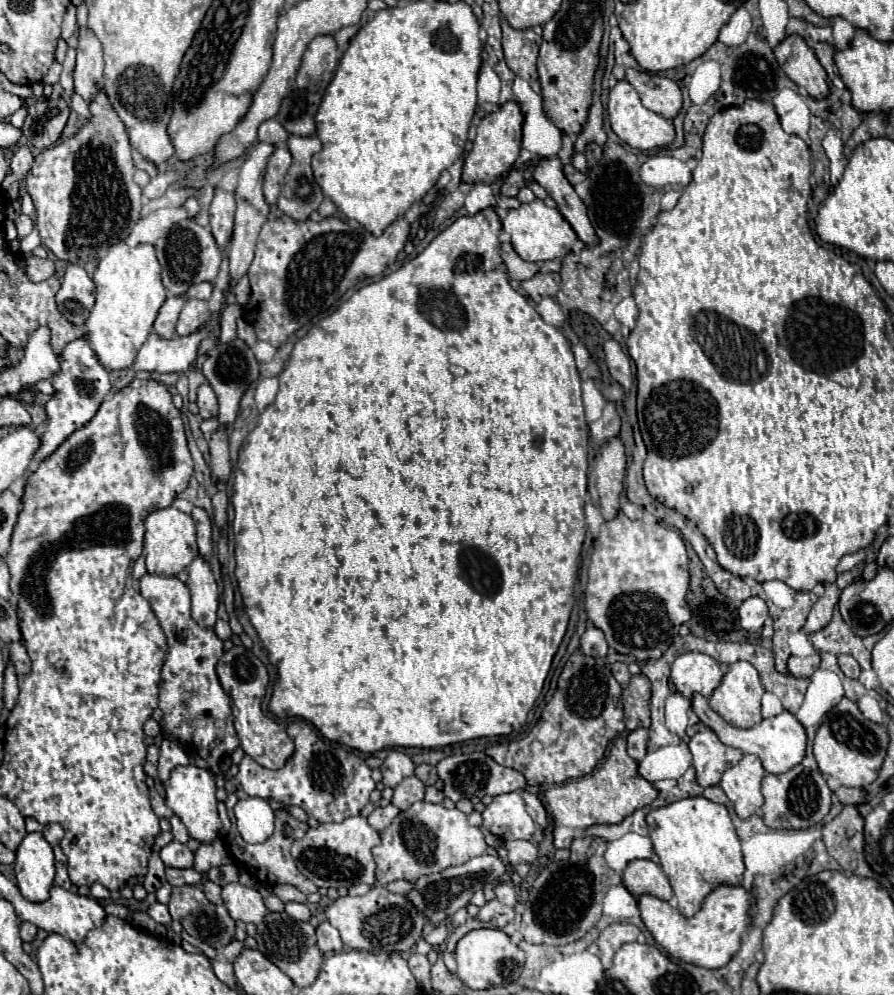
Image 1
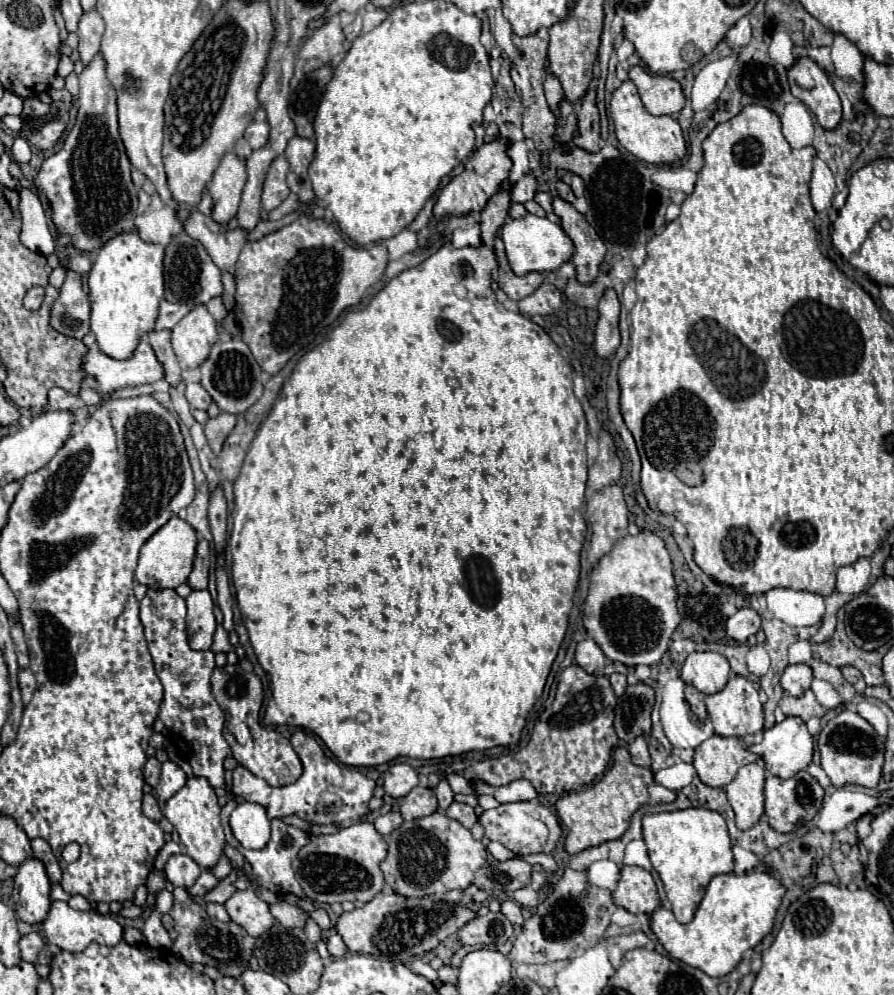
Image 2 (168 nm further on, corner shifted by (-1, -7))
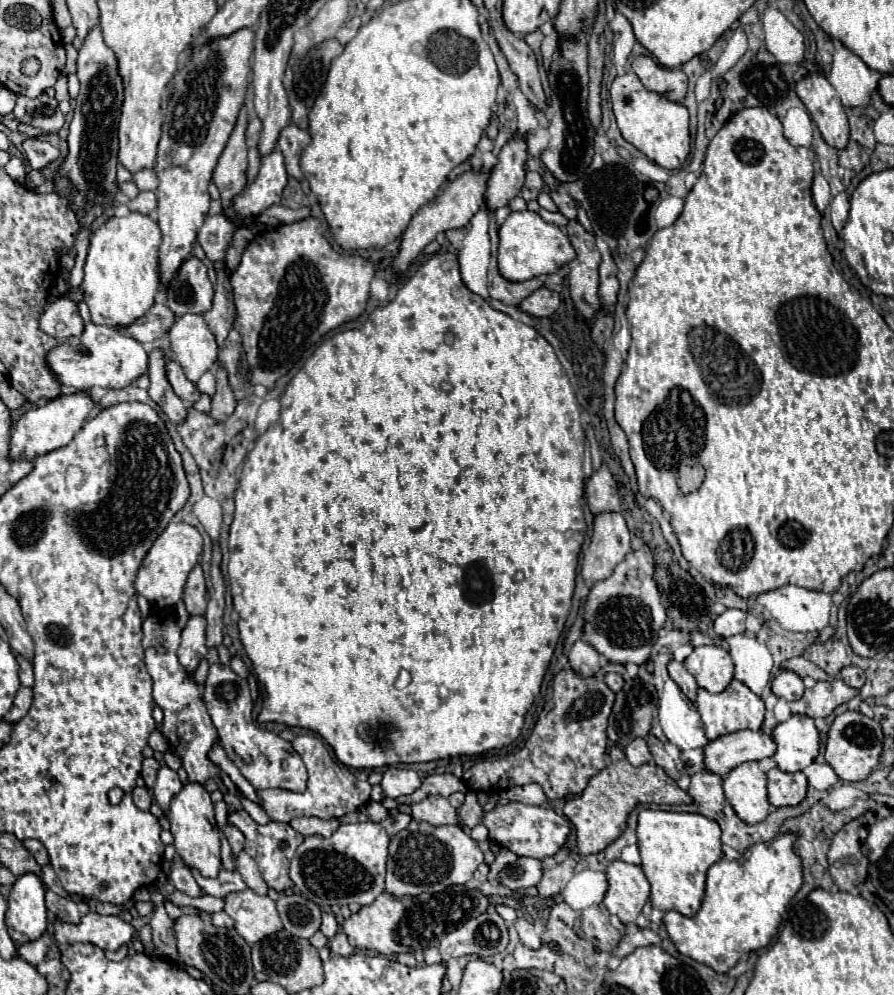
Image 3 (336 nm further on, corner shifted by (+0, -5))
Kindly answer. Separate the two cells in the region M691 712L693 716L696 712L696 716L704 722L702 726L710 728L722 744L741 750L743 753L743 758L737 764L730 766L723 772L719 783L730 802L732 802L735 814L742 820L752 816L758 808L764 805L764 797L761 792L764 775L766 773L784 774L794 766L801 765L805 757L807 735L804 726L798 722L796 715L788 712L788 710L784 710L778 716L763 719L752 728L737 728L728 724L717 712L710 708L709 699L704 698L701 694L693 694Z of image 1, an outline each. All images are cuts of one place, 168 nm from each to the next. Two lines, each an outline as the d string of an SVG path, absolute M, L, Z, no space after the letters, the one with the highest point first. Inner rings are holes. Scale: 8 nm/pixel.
M693 694L691 701L691 712L704 722L702 726L710 728L720 742L726 746L741 750L743 755L752 754L758 756L762 762L762 767L767 774L784 774L796 765L801 765L807 750L807 735L804 726L798 722L796 715L784 710L778 716L765 718L752 728L737 728L728 724L717 712L710 708L709 699L701 694Z
M748 754L723 772L719 785L733 804L735 814L745 820L764 805L761 783L766 772L758 756Z

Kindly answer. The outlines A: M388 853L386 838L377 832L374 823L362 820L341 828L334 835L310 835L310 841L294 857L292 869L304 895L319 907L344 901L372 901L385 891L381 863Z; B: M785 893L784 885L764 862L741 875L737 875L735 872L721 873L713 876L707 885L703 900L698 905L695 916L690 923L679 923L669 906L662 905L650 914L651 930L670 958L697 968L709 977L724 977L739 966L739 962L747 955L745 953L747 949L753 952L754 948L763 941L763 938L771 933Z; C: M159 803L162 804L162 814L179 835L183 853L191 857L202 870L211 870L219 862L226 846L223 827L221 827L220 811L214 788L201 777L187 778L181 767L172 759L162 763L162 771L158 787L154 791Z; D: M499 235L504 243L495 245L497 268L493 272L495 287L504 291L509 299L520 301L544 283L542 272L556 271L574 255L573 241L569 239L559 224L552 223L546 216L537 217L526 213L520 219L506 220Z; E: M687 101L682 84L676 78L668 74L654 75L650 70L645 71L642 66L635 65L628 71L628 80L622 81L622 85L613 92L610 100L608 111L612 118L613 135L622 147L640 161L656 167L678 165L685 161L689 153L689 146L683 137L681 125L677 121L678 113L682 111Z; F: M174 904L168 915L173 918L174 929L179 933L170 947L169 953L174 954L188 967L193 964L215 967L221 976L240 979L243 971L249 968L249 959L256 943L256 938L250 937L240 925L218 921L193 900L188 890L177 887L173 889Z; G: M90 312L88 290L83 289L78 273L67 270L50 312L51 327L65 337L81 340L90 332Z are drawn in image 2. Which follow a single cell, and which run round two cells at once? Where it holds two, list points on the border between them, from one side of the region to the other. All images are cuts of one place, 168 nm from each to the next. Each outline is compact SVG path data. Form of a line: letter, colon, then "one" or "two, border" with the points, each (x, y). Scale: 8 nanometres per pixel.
A: one
B: one
C: two, border (188, 779), (181, 788), (162, 804)
D: two, border (504, 247), (508, 265), (517, 275), (523, 275), (532, 271), (541, 273)
E: two, border (628, 80), (634, 84), (642, 104), (652, 114), (670, 114), (676, 117)
F: one
G: one

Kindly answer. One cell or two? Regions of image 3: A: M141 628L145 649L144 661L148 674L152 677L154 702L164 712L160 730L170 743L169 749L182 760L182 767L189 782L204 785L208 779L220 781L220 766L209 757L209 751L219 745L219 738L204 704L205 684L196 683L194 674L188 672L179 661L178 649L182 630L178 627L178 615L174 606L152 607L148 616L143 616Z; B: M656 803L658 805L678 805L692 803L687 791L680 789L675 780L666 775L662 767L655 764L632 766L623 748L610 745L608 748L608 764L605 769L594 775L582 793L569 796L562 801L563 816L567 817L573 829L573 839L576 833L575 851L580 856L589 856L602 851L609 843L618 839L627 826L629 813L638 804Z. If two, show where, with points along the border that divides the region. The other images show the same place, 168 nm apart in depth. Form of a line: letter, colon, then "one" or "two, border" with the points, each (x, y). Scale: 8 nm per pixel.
A: one
B: one

